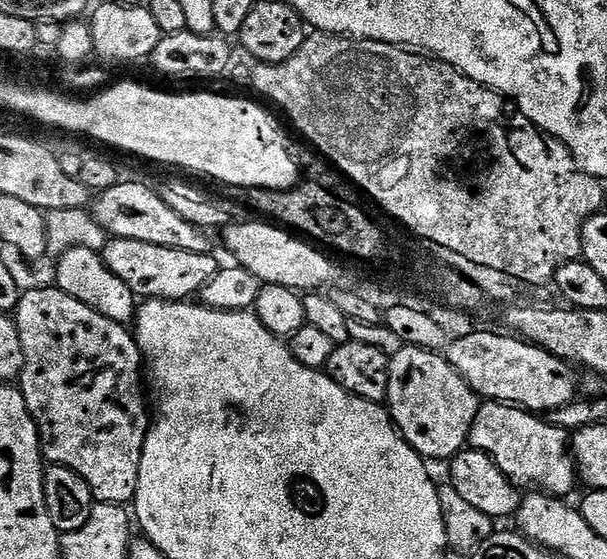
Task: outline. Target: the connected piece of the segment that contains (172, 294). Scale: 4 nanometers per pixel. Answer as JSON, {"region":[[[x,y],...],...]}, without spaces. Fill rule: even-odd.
{"region":[[[110,238],[100,252],[102,259],[132,288],[139,299],[163,298],[165,302],[181,302],[197,295],[220,269],[220,262],[213,253],[197,254],[176,248],[164,248],[160,244],[144,244],[144,240]]]}

